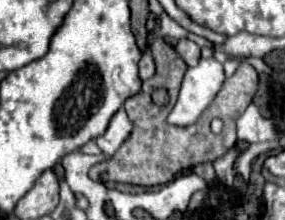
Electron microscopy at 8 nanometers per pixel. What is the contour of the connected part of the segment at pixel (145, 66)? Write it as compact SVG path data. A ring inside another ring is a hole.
M145 52L139 62L139 76L141 76L141 80L149 80L153 74L155 74L155 60L149 52Z

